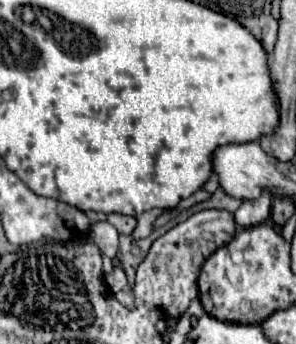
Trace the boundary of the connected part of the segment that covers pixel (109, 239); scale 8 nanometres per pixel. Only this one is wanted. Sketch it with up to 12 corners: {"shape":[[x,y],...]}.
{"shape":[[109,222],[95,224],[91,238],[103,250],[119,250],[119,234]]}

